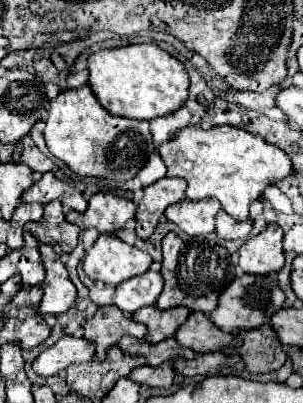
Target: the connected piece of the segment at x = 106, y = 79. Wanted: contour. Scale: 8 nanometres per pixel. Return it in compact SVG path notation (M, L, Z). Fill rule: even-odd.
M131 44L113 50L99 50L89 56L89 86L101 106L113 116L153 120L177 112L189 96L189 76L175 56L155 44Z

